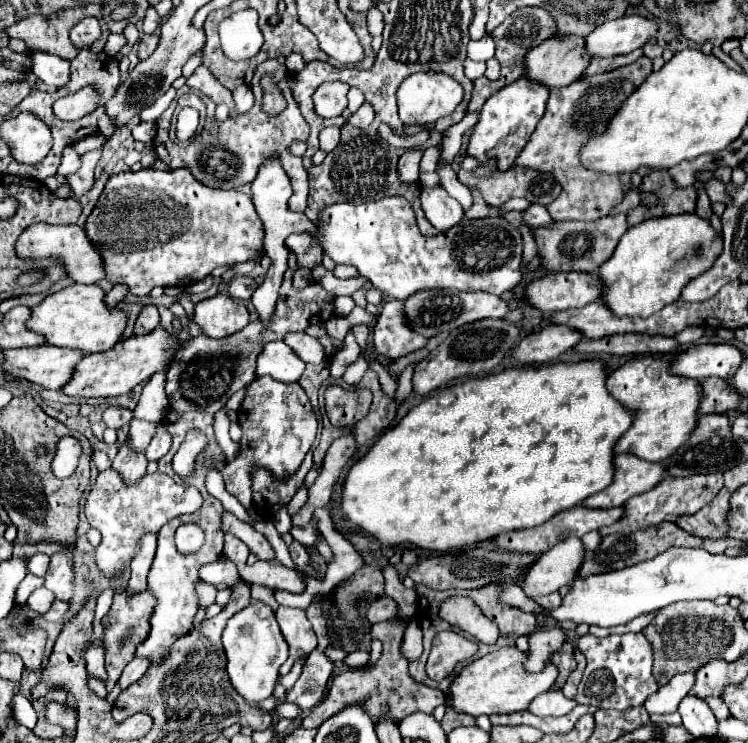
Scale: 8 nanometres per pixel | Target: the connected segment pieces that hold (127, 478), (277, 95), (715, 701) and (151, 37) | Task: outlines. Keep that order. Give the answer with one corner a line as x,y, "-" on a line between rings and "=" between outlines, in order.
125,446
119,448
117,456
113,458
113,470
119,472
119,476
123,476
123,484
137,484
143,476
145,476
145,468
147,468
147,458
145,454
135,454
=
263,78
263,90
265,90
263,110
265,110
267,114
279,114
279,112
287,106
283,94
279,92
279,88
277,88
269,78
=
710,696
707,697
705,701
709,704
717,720
726,719
732,716
722,699
=
145,34
141,40
139,40
139,60
147,58
153,54
153,50
157,48
157,34

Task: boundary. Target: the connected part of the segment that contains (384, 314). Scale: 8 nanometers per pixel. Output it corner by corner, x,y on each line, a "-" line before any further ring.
387,300
377,318
377,324
373,326
375,352
393,360
423,348
425,342
425,336
419,336
417,332
411,332
411,328
407,328
407,316
403,316
403,302

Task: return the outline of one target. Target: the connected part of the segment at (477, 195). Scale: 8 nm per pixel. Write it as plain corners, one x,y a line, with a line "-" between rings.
471,188
471,196
473,197
473,204
465,212
467,218
479,219
488,216
490,208
485,203
485,200
483,200
483,196
481,196
481,192
479,192
477,188

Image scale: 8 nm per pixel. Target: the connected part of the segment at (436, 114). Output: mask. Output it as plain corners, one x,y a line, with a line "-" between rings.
419,72
407,76
407,80
401,82
397,90
397,102
399,102
399,118
405,126
413,124
433,124
435,120
451,114
455,106
463,100
463,88
457,80
451,76
445,76
441,72

